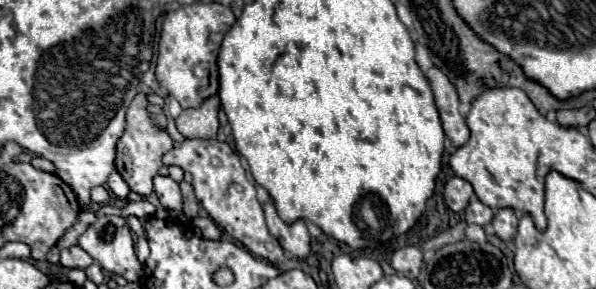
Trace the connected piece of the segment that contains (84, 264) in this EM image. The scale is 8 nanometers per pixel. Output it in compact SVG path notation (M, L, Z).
M70 246L60 252L60 266L64 266L64 270L88 268L92 262L94 262L92 256L84 254L84 250L80 250L80 246Z

